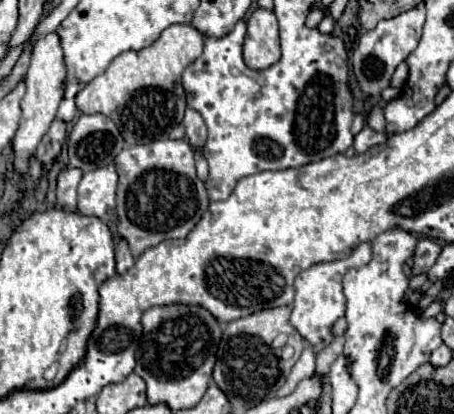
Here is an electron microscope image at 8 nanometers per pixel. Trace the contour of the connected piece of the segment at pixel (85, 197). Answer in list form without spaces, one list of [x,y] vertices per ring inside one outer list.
[[[115,163],[83,173],[77,201],[79,213],[107,219],[107,213],[115,209],[117,203],[117,179],[119,175]]]

